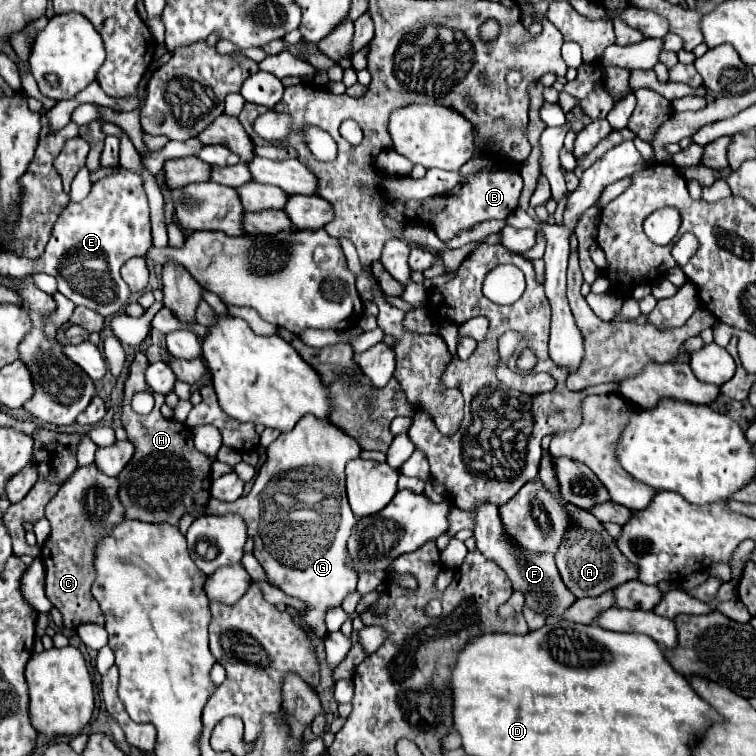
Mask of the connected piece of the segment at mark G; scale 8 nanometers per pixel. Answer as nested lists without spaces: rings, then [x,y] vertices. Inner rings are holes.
[[[304,416],[290,432],[282,432],[268,446],[268,460],[262,464],[254,486],[248,496],[238,498],[236,502],[220,502],[210,498],[212,514],[236,512],[248,524],[248,536],[254,538],[254,556],[266,570],[270,582],[282,592],[296,596],[308,604],[308,610],[302,612],[302,622],[320,638],[326,636],[324,612],[330,606],[340,606],[342,600],[356,590],[356,572],[346,568],[346,542],[356,524],[356,518],[346,500],[344,488],[344,466],[348,460],[360,456],[358,442],[352,436],[346,436],[338,426],[328,420],[318,420],[314,416]]]

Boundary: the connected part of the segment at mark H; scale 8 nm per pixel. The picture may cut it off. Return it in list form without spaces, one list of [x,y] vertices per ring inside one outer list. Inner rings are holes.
[[[138,352],[130,366],[130,374],[124,386],[122,424],[136,452],[130,464],[118,476],[120,478],[120,502],[126,508],[126,518],[140,520],[140,522],[168,522],[172,526],[178,526],[182,514],[186,512],[204,514],[208,498],[210,498],[212,460],[194,448],[194,442],[190,436],[192,432],[188,430],[188,426],[176,420],[168,420],[160,414],[158,402],[164,402],[164,396],[150,392],[150,386],[146,384],[144,372],[148,364],[150,362],[146,354]],[[136,392],[150,392],[156,398],[154,410],[150,414],[140,416],[130,408],[130,398]]]

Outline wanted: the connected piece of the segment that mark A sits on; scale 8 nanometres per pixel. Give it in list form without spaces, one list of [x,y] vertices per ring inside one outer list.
[[[566,502],[568,512],[572,520],[576,520],[570,526],[570,532],[562,538],[562,544],[556,552],[556,566],[562,574],[564,584],[576,594],[576,598],[586,598],[586,596],[598,596],[602,592],[614,590],[616,586],[636,580],[638,570],[632,568],[630,560],[626,560],[620,552],[618,546],[614,544],[614,538],[604,530],[602,522],[596,520],[588,510],[582,510],[570,502]]]

